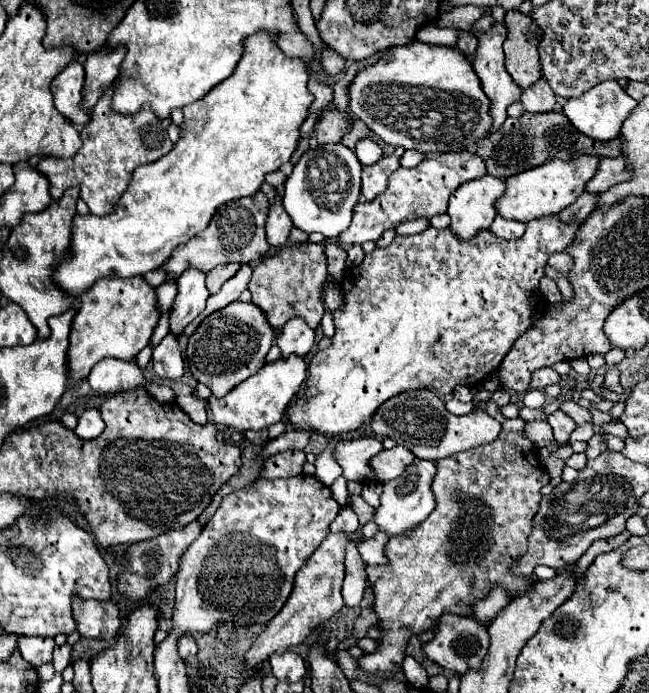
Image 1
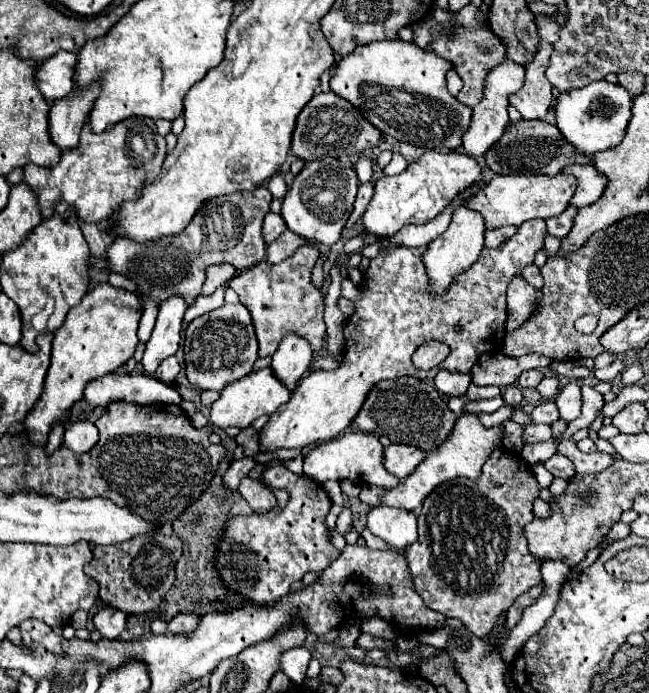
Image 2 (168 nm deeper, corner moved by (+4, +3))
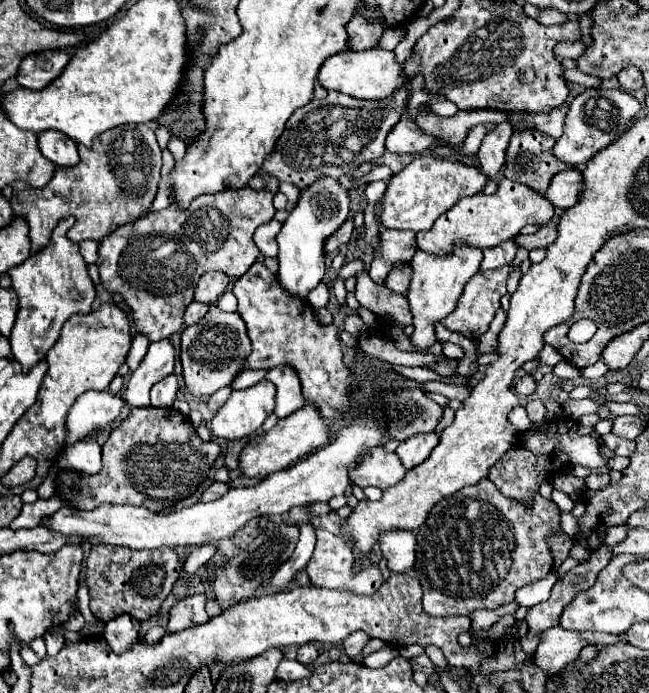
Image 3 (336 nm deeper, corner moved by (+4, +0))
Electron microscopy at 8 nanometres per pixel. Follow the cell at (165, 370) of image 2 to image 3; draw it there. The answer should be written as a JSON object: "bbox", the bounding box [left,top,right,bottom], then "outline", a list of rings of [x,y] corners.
{"bbox":[151,373,179,407],"outline":[[[175,373],[157,381],[153,391],[151,391],[151,405],[153,407],[171,407],[173,401],[175,401],[177,389],[179,389],[179,385],[177,385],[177,375]]]}

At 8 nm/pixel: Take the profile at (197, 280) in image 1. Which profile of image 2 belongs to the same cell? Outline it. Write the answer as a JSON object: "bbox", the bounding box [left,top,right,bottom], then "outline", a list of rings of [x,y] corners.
{"bbox":[141,296,187,376],"outline":[[[173,296],[169,300],[165,300],[165,304],[161,304],[155,330],[153,330],[149,342],[145,344],[145,354],[141,360],[145,374],[151,376],[165,358],[177,354],[179,340],[181,340],[181,336],[179,336],[181,322],[183,322],[185,310],[187,310],[187,306],[185,306],[185,300],[181,300],[181,296]]]}

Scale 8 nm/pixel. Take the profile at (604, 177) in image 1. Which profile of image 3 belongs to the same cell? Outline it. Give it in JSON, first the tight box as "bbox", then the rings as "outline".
{"bbox":[547,169,585,209],"outline":[[[569,169],[569,171],[561,171],[551,179],[551,185],[547,189],[547,199],[559,209],[569,209],[581,199],[583,191],[585,191],[585,183],[581,171]]]}

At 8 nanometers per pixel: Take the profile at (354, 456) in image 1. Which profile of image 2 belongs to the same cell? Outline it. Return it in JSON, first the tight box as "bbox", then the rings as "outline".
{"bbox":[305,432,399,490],"outline":[[[351,432],[343,434],[331,442],[325,442],[317,448],[313,448],[307,458],[305,458],[305,476],[313,478],[315,482],[325,482],[325,480],[353,480],[353,482],[365,482],[365,484],[375,484],[385,490],[395,488],[399,484],[399,478],[393,476],[385,466],[383,466],[383,446],[373,434],[365,432]]]}

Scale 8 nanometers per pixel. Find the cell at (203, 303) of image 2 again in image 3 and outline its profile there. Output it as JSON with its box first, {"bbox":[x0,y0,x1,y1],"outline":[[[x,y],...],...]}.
{"bbox":[185,301,209,325],"outline":[[[193,301],[189,307],[187,307],[187,311],[185,311],[185,325],[193,325],[193,323],[197,323],[199,319],[203,319],[205,315],[207,315],[207,311],[209,311],[209,303],[197,303],[197,301]]]}

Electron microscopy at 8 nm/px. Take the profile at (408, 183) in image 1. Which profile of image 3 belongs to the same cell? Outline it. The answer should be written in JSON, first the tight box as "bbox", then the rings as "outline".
{"bbox":[381,155,487,233],"outline":[[[417,155],[405,169],[389,179],[381,201],[381,225],[387,229],[411,229],[415,233],[429,231],[433,223],[449,211],[459,199],[475,195],[483,189],[487,177],[477,167],[453,163],[449,159]]]}

